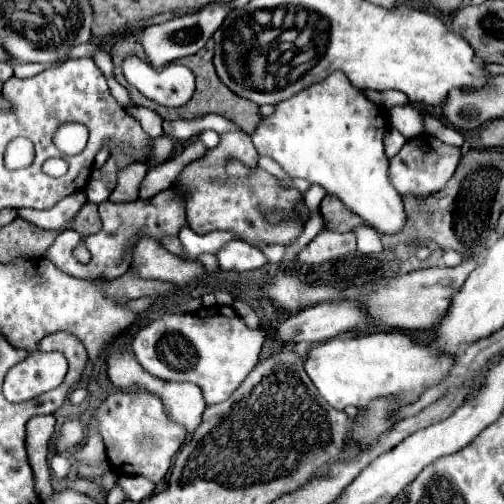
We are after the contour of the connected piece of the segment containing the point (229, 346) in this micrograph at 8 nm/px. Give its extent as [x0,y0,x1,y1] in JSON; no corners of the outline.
[132,304,266,404]

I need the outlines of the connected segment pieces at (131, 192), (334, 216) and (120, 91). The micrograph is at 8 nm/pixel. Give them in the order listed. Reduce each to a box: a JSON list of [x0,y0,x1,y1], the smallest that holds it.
[[110,162,148,202],[320,196,362,232],[106,77,133,107]]

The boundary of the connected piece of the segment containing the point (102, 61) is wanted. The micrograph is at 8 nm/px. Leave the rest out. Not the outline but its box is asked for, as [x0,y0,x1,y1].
[94,50,114,76]

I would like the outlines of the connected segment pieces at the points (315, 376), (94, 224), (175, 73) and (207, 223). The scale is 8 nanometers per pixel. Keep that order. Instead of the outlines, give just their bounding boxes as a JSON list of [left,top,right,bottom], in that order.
[[304,332,452,410],[70,202,102,236],[122,56,194,106],[176,132,304,246]]

